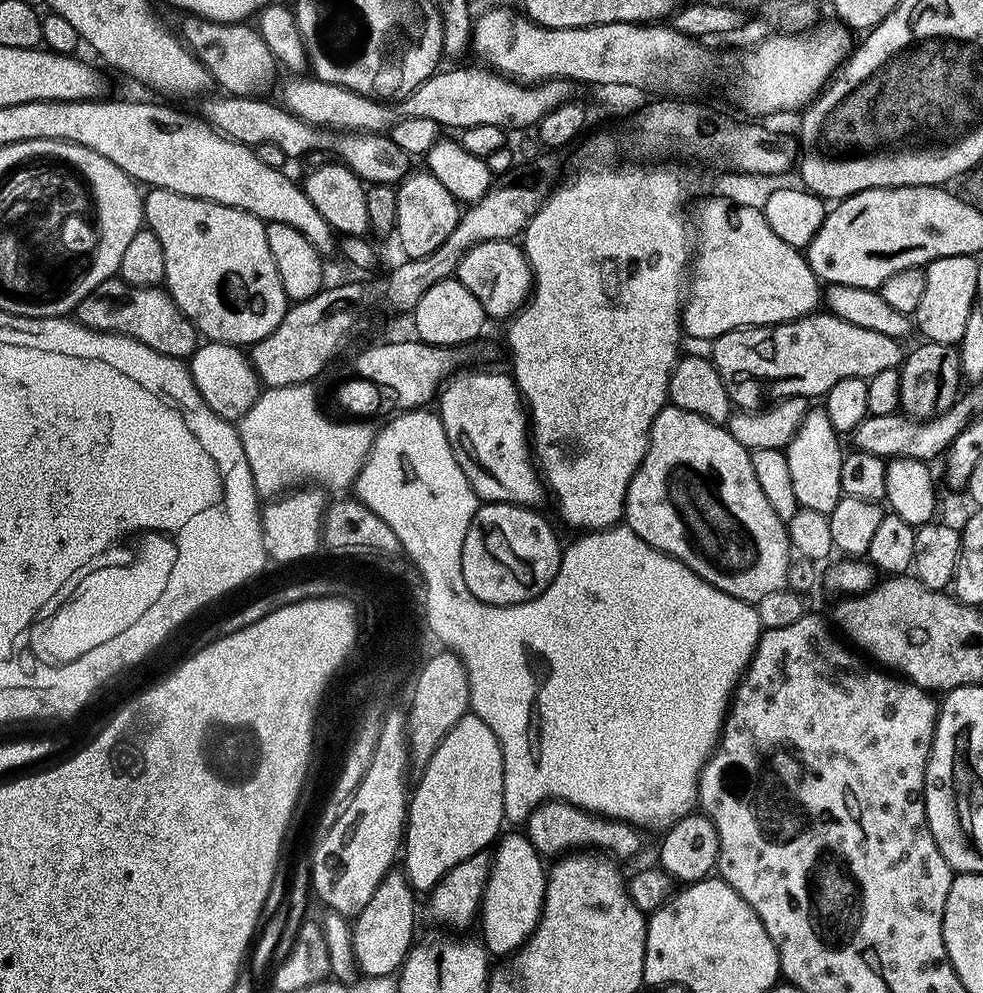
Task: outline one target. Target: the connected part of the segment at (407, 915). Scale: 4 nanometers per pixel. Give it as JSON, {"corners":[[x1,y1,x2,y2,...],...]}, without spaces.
{"corners":[[392,870,374,890,374,898,354,918,352,945,356,967,365,977,389,976,399,969,414,943,417,893,403,871]]}

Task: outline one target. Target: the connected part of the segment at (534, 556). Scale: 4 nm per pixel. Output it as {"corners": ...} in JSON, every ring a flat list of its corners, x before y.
{"corners":[[484,502,477,507,470,530,466,530,466,538,458,548,462,578,466,578,466,586,474,598,487,604,521,604,533,600,548,589,550,582,554,582,560,565,562,543,556,537,555,530,548,525,547,518,539,516,536,511,532,506,495,502]]}

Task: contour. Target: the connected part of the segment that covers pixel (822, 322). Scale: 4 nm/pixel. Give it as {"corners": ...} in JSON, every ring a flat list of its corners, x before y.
{"corners":[[817,310,811,316,803,316,797,320,787,320,785,324,769,324,767,326,757,326,754,328,736,328,732,332,722,334,717,340,711,341,710,359,713,366,718,370,718,374,723,378,724,385,728,391,728,396,732,399,733,405,740,410,748,410,753,407,752,396,748,393,748,376,753,376,754,379,760,380,760,384,764,388,768,388,768,392,772,398,787,398,790,396,806,396,809,398,823,397,824,393,830,390,830,386,834,386,834,382,842,382,842,378,867,378,874,372,882,370,890,370,891,368,899,369,905,355,905,349,902,347,901,341,891,340,886,334,878,334,878,330,862,330,862,326,854,326,854,322,846,322,842,318,833,316,827,310]]}

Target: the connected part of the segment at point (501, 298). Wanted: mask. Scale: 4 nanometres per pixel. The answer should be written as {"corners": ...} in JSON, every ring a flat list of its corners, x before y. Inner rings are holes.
{"corners":[[515,239,486,241,469,248,456,268,455,279,460,280,462,286,466,286,466,290,470,290,470,294,474,294,474,298,478,298,478,302,482,302,485,317,492,319,493,316,494,319,501,320,501,322,515,316,524,307,524,301,528,299,533,285,532,267,528,265,523,247]]}

